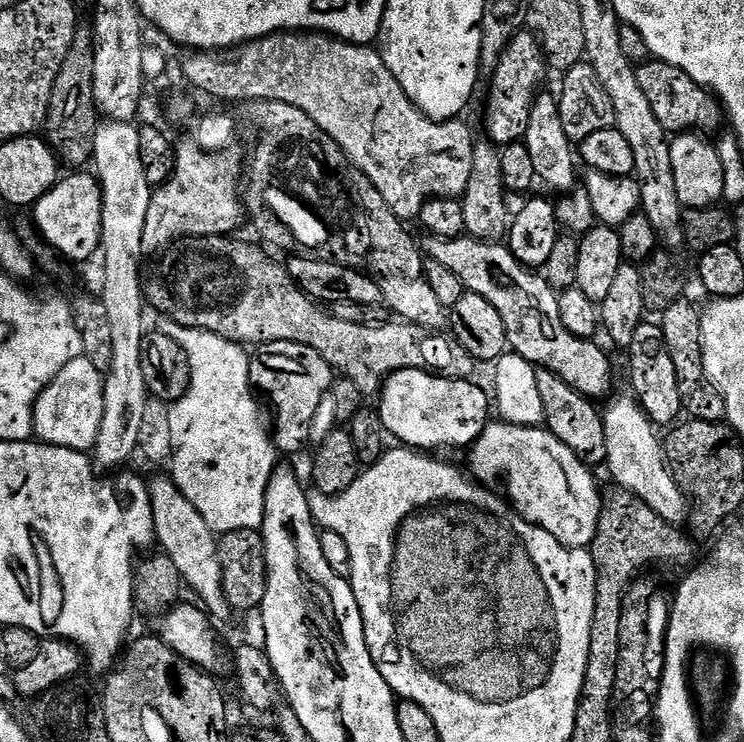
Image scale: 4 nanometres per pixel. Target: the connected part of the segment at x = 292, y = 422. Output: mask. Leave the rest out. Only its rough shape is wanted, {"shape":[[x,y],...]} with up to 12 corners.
{"shape":[[298,342],[261,344],[253,389],[276,411],[272,443],[302,451],[332,367]]}

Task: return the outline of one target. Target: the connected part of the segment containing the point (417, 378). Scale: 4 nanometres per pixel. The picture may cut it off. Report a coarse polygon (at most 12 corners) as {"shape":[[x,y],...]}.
{"shape":[[403,368],[378,393],[384,431],[413,450],[467,449],[490,396]]}

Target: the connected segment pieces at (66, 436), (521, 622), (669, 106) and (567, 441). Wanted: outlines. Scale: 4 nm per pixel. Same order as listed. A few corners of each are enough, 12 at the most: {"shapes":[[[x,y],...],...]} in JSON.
{"shapes":[[[71,360],[32,407],[41,444],[95,449],[104,376]],[[498,506],[410,508],[398,648],[504,708],[560,650],[544,574]],[[649,58],[638,86],[669,134],[712,134],[719,100],[690,74]],[[536,369],[544,424],[589,466],[603,465],[599,407]]]}

